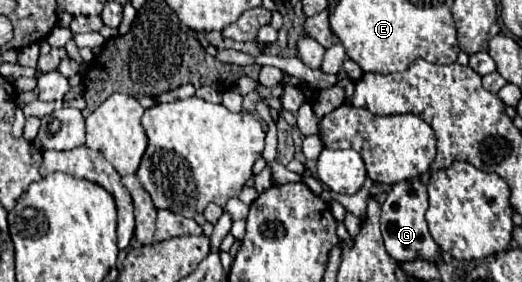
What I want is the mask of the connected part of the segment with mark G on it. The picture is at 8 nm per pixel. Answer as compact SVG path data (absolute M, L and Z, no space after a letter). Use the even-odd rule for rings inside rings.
M419 179L413 181L401 181L391 187L387 193L387 199L381 209L381 233L387 247L387 253L397 261L415 261L415 259L437 259L437 245L429 235L425 211L429 207L429 195L425 183Z

